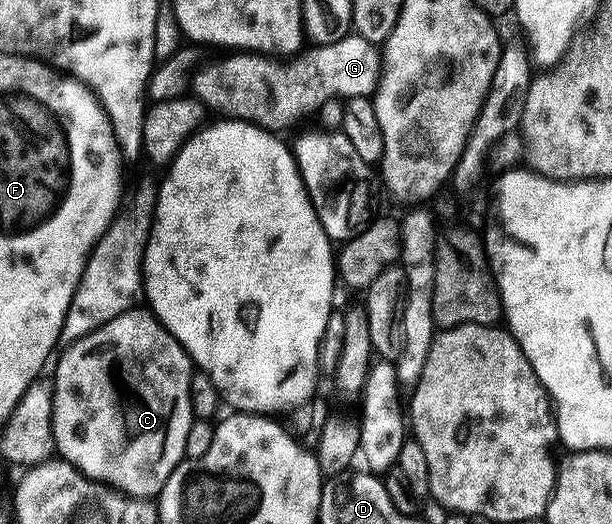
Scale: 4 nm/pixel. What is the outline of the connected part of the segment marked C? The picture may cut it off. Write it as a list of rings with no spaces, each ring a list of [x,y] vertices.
[[[132,308],[111,317],[108,322],[96,325],[96,330],[88,329],[82,338],[74,339],[71,347],[59,358],[55,366],[53,389],[51,391],[51,431],[55,441],[55,450],[62,461],[75,467],[84,477],[104,487],[118,490],[120,494],[136,500],[151,500],[163,491],[163,486],[176,466],[185,458],[185,436],[189,436],[189,428],[193,425],[191,401],[189,400],[189,384],[193,373],[191,357],[187,355],[182,344],[168,332],[150,309]]]

